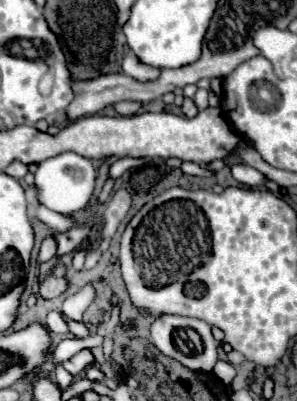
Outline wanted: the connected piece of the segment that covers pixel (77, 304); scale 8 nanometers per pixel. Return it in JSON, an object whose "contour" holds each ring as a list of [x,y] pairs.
{"contour":[[[91,285],[85,286],[76,294],[65,299],[67,308],[63,312],[72,320],[82,322],[82,315],[85,309],[96,298],[96,291]]]}

